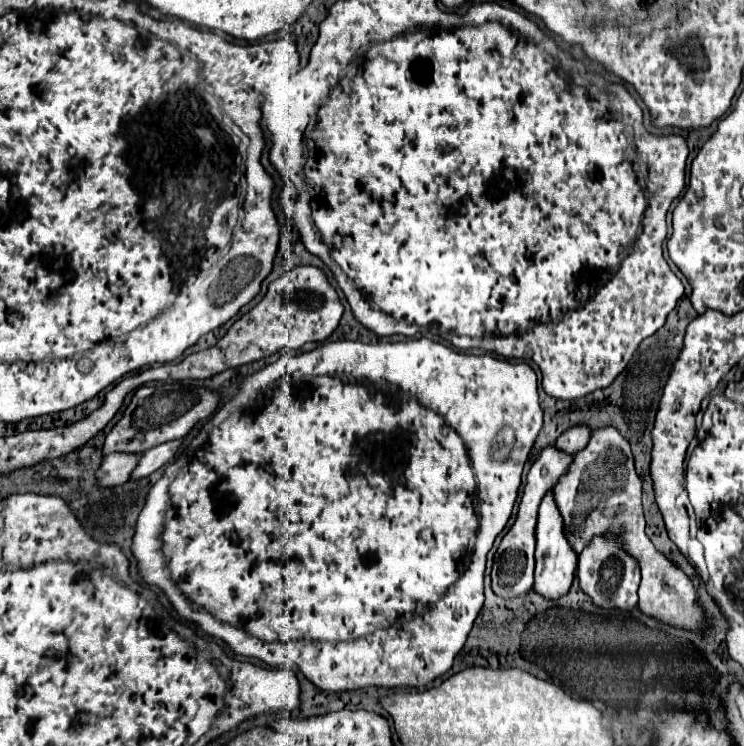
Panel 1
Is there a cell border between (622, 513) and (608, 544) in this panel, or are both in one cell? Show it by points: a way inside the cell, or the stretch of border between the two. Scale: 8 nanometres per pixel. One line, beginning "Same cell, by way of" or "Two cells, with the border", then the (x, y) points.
Two cells, with the border (578, 555), (580, 555), (584, 546), (594, 536), (604, 535), (607, 531), (616, 531)

